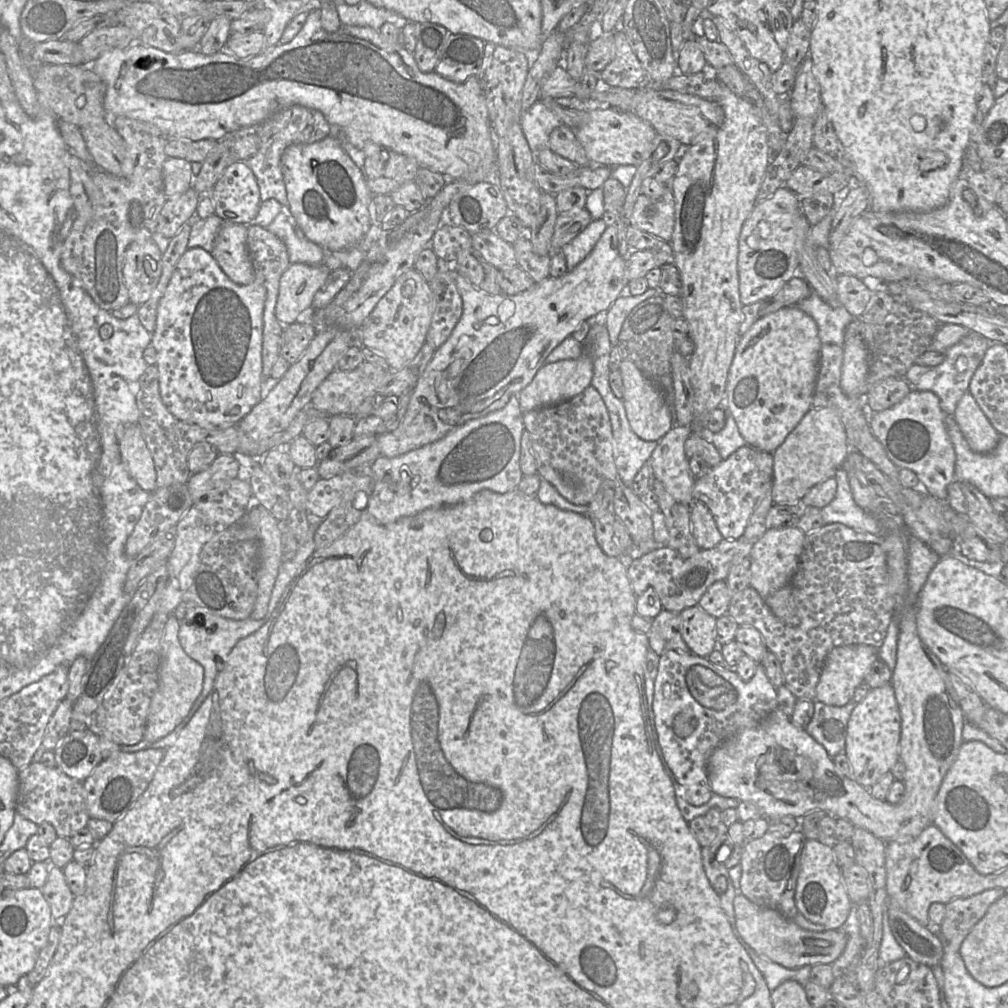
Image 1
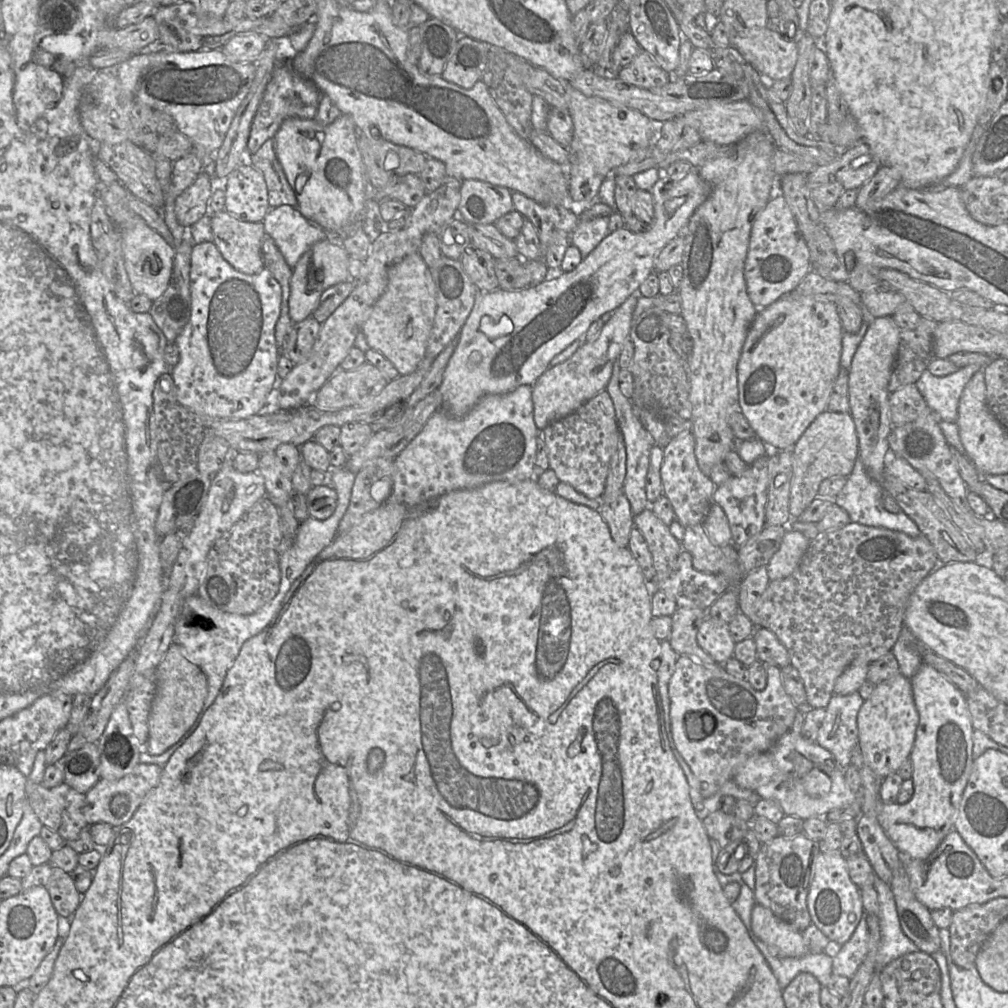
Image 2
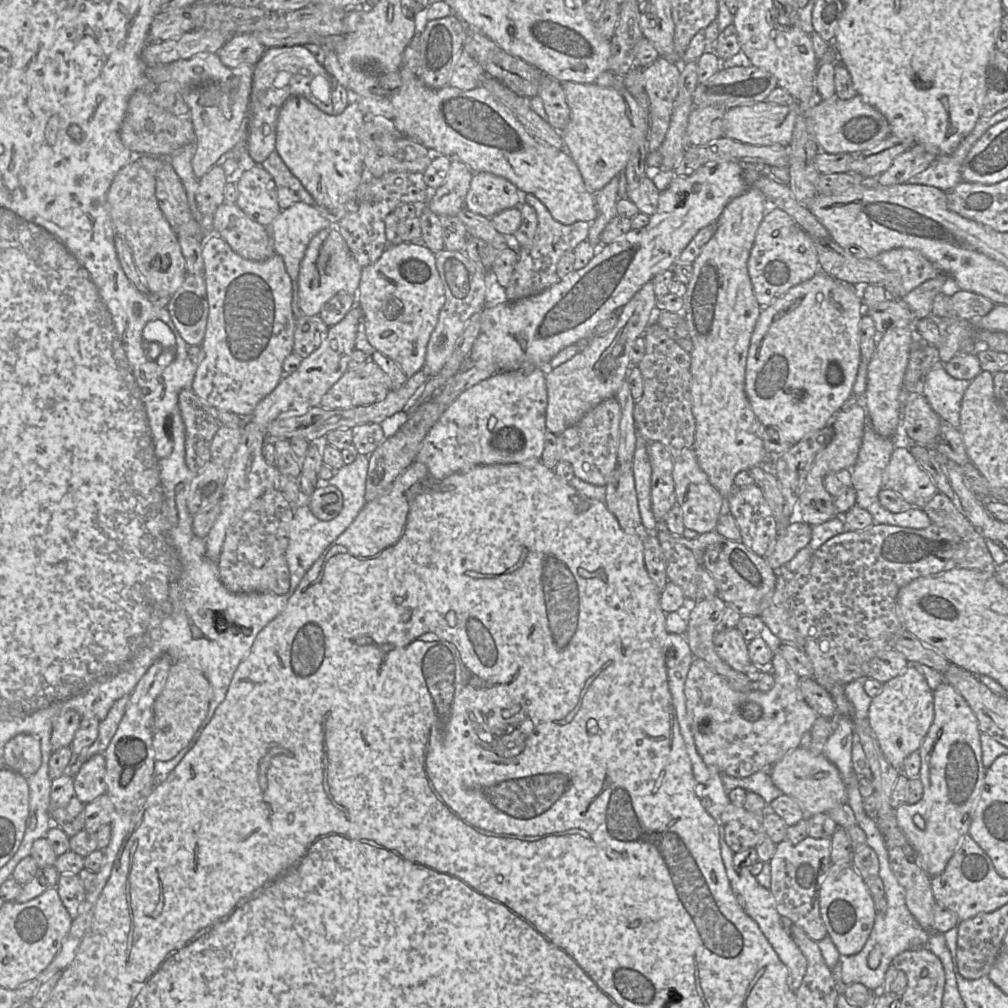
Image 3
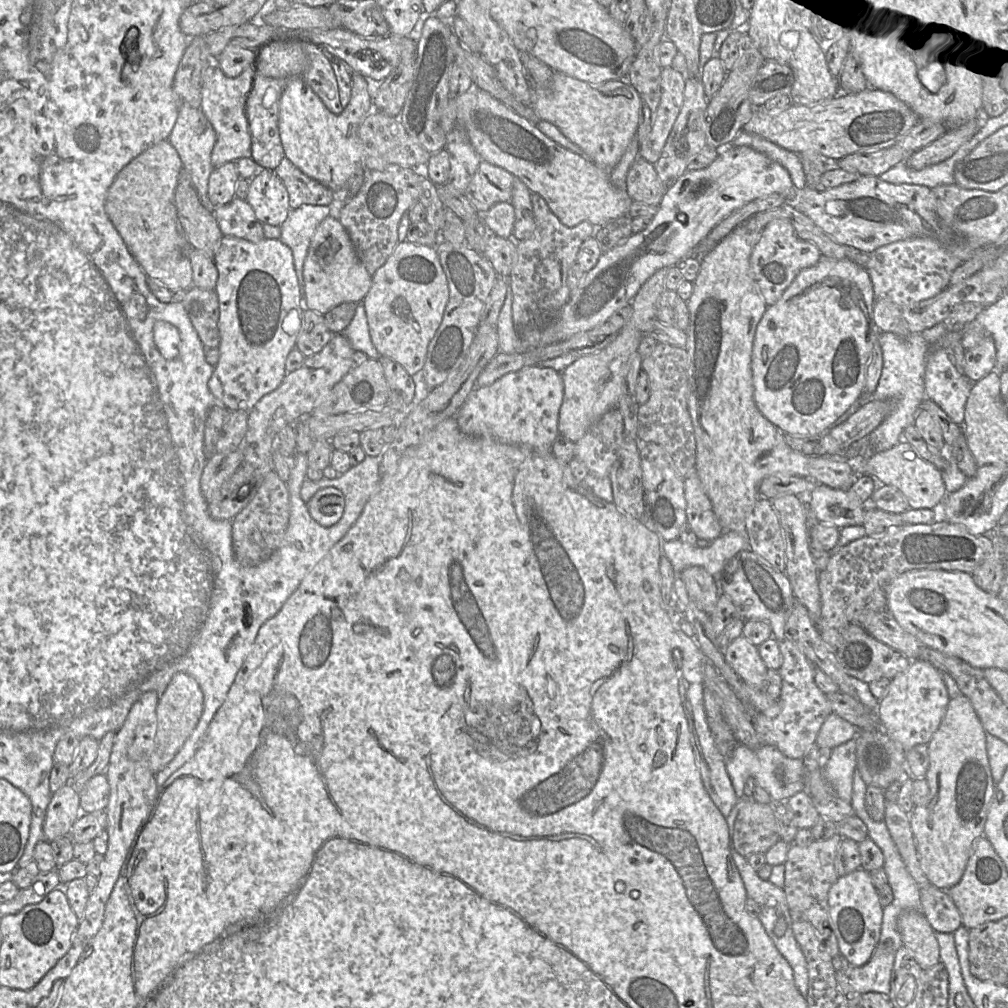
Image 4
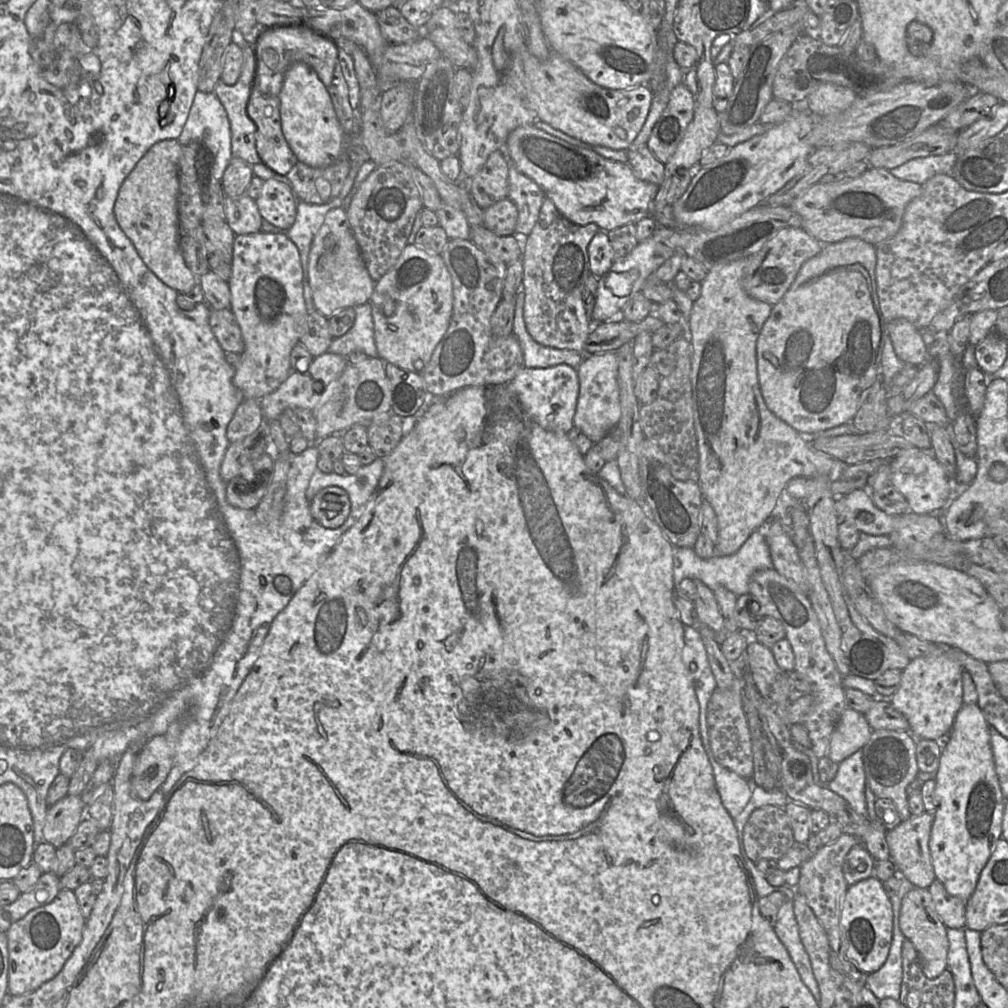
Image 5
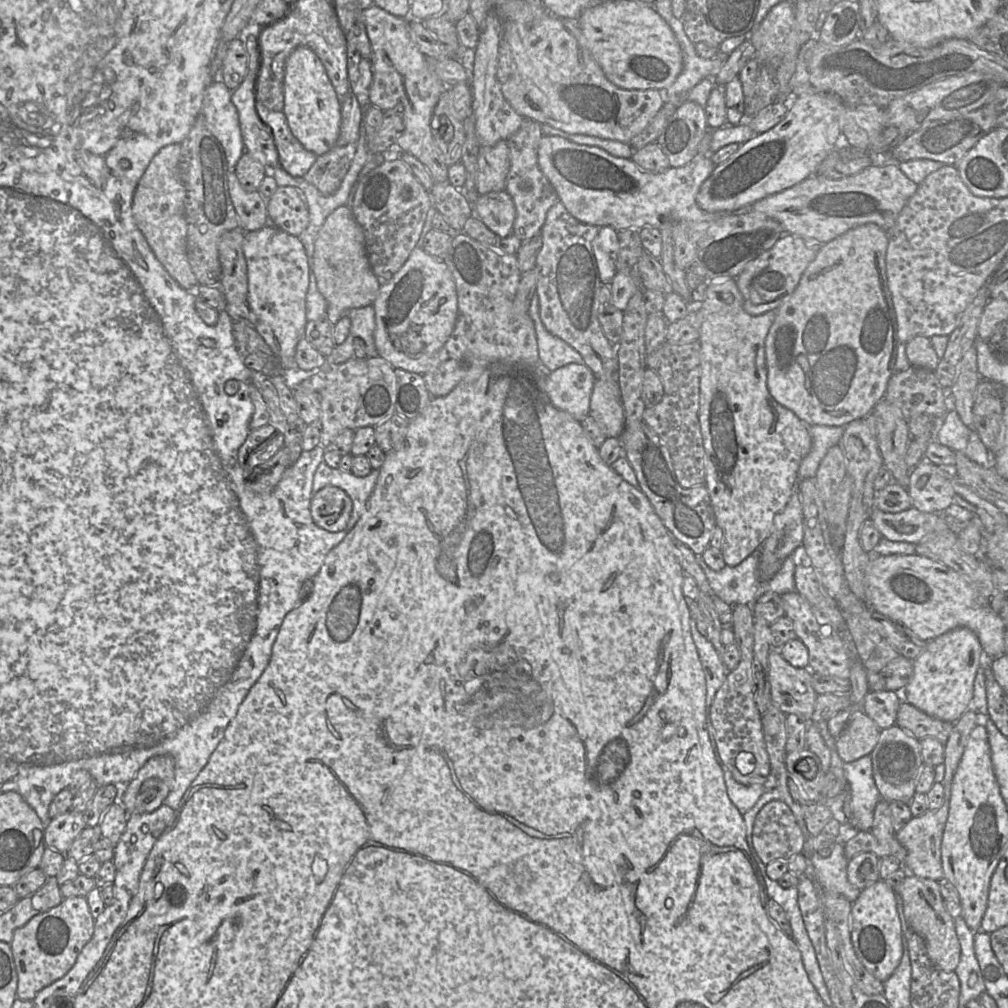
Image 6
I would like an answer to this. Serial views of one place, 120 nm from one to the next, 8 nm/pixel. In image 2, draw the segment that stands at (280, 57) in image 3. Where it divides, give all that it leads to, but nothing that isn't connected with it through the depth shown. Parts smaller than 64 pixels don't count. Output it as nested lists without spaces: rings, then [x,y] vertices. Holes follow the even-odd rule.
[[[279,63],[266,88],[263,99],[252,122],[247,149],[254,154],[265,141],[274,138],[282,122],[290,117],[313,119],[322,94],[309,80],[297,74],[288,63]]]

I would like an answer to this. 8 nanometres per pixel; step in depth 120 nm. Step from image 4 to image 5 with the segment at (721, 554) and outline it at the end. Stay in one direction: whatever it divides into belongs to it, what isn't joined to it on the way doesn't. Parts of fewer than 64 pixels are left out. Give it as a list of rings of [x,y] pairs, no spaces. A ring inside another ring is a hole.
[[[754,531],[740,549],[731,555],[715,555],[712,558],[703,559],[692,548],[674,547],[673,556],[676,577],[700,580],[711,590],[716,589],[718,586],[723,586],[736,596],[749,593],[749,581],[756,571],[773,568],[769,547],[760,531]]]

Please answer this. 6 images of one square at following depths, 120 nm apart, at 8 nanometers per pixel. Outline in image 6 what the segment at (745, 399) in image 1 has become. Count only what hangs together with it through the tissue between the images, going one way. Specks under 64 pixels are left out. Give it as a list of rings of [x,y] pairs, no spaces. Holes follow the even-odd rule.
[[[874,223],[864,224],[838,236],[821,246],[815,259],[808,265],[800,281],[789,298],[777,309],[775,319],[765,339],[765,360],[767,367],[767,387],[772,397],[781,405],[795,413],[811,425],[846,426],[850,422],[866,417],[881,401],[887,384],[895,372],[897,356],[897,318],[891,292],[887,284],[885,256],[888,246],[887,231]]]

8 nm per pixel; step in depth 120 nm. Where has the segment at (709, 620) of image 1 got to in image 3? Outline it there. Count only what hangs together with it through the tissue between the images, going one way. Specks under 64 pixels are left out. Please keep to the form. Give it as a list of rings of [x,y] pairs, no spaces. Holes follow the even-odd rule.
[[[736,628],[716,632],[713,644],[718,656],[736,671],[744,673],[752,664],[748,644]]]

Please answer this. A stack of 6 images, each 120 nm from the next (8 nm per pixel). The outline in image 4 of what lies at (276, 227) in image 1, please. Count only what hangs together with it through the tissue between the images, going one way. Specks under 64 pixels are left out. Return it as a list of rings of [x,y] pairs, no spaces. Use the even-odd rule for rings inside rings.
[[[340,189],[334,192],[333,201],[327,206],[308,204],[291,209],[287,219],[280,226],[280,240],[293,253],[302,304],[305,301],[303,268],[312,237],[325,218],[332,216],[339,219],[340,211],[350,197],[348,189]]]

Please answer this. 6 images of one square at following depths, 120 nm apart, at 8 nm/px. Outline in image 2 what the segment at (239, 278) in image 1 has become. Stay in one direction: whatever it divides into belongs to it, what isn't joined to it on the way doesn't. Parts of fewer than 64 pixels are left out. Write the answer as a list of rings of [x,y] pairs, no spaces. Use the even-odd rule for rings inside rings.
[[[227,211],[212,214],[213,242],[223,258],[237,271],[253,275],[264,268],[262,242],[266,235],[262,222],[244,222]]]

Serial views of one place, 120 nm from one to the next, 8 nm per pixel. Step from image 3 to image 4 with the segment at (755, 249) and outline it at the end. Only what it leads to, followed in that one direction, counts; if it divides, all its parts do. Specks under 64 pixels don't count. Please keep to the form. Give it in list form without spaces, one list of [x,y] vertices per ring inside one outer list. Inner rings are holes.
[[[772,220],[763,230],[750,257],[752,278],[768,306],[774,305],[797,275],[819,262],[822,254],[813,243],[799,238],[789,220]]]

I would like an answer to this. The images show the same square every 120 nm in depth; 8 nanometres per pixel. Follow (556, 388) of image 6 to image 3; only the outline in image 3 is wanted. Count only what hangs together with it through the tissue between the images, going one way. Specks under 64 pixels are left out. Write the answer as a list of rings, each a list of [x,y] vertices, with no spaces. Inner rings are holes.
[[[536,368],[497,372],[462,392],[431,427],[422,441],[415,461],[426,465],[431,478],[443,480],[480,465],[522,464],[540,460],[547,432],[546,371],[546,368]]]

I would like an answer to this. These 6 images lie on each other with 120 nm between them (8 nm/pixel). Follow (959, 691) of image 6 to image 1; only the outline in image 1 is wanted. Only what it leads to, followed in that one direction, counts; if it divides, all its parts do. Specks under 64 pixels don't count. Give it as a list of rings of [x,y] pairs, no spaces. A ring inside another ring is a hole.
[[[893,686],[871,689],[853,709],[847,726],[844,753],[851,765],[852,780],[869,789],[890,772],[900,760],[900,738],[901,714]]]

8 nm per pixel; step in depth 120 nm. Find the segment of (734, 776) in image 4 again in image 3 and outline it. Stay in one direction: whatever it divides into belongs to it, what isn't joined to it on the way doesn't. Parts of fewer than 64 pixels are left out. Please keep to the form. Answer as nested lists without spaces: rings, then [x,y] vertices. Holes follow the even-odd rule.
[[[769,769],[760,770],[743,778],[728,775],[721,775],[721,778],[727,792],[735,788],[743,788],[747,792],[754,792],[760,795],[767,804],[783,794],[772,782]]]

